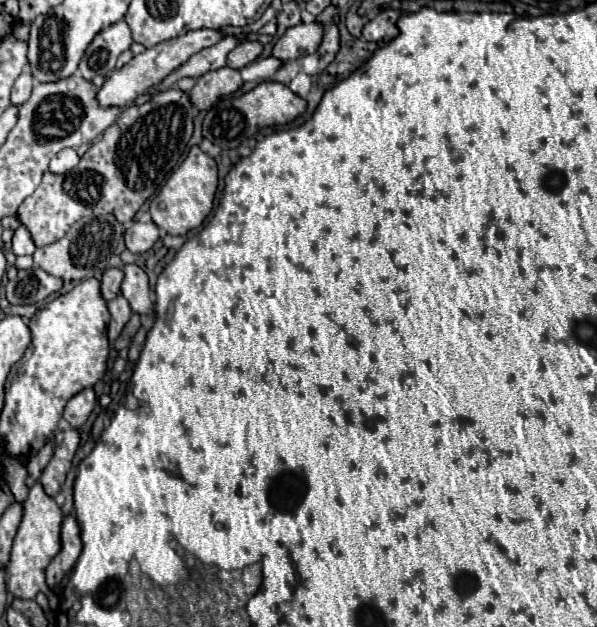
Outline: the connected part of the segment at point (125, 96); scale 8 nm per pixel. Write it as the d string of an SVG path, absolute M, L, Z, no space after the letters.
M197 29L197 31L189 31L181 37L175 37L175 39L169 39L169 41L163 41L163 43L157 43L155 47L149 47L145 49L143 53L135 55L127 65L123 65L121 69L113 71L105 83L99 87L97 91L97 103L101 107L127 107L129 103L133 103L137 97L141 97L143 93L149 91L149 87L153 87L155 83L163 81L167 75L171 75L177 67L181 67L191 55L199 53L201 49L205 47L211 47L215 45L223 35L219 31L213 31L213 29Z

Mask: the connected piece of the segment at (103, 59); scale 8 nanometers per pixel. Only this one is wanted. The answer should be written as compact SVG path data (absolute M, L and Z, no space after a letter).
M117 21L107 29L99 31L95 39L89 43L85 55L81 57L81 75L85 79L93 79L95 75L109 75L115 69L117 57L123 51L127 51L131 43L131 29L125 21Z

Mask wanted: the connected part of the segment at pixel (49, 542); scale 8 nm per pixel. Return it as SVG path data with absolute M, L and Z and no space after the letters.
M37 481L31 489L29 495L23 503L23 519L19 525L19 531L13 541L11 549L11 561L7 565L7 589L19 597L19 599L33 599L39 591L47 593L47 583L45 583L45 569L49 561L59 553L61 549L61 521L63 521L63 511L55 503L53 497L49 497L41 483Z

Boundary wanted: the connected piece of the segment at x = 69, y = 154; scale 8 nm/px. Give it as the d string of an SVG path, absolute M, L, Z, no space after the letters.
M61 149L49 163L49 171L51 173L67 173L69 169L73 169L79 163L79 155L75 153L75 149Z

